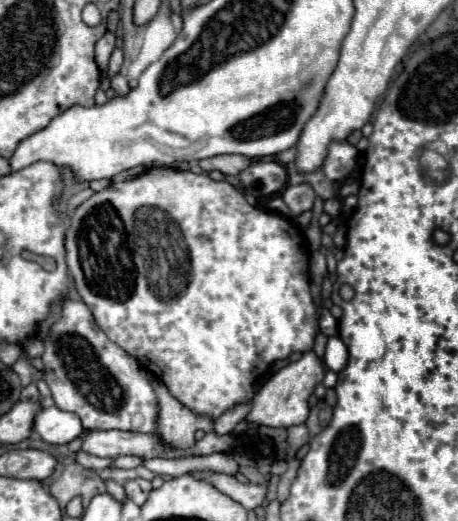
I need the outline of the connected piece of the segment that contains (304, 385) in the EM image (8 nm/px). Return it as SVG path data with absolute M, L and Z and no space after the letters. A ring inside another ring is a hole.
M310 350L300 360L284 366L280 372L276 372L254 396L252 410L248 414L248 422L256 422L262 426L274 426L274 428L290 428L296 424L304 424L308 418L308 398L314 392L316 384L324 380L324 364L322 360Z

